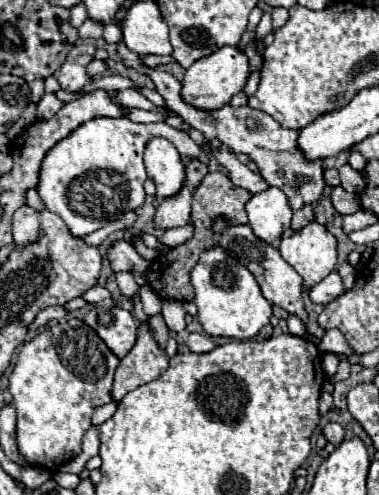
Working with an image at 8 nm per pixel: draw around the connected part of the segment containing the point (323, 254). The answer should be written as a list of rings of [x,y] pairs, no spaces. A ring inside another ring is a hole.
[[[309,222],[279,244],[281,256],[301,274],[303,286],[313,288],[337,264],[337,240],[319,222]]]

